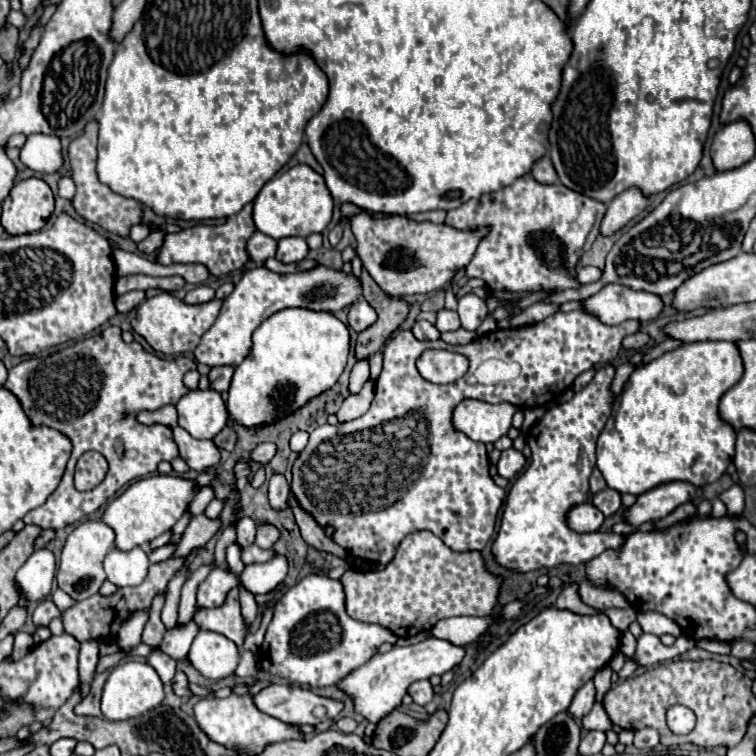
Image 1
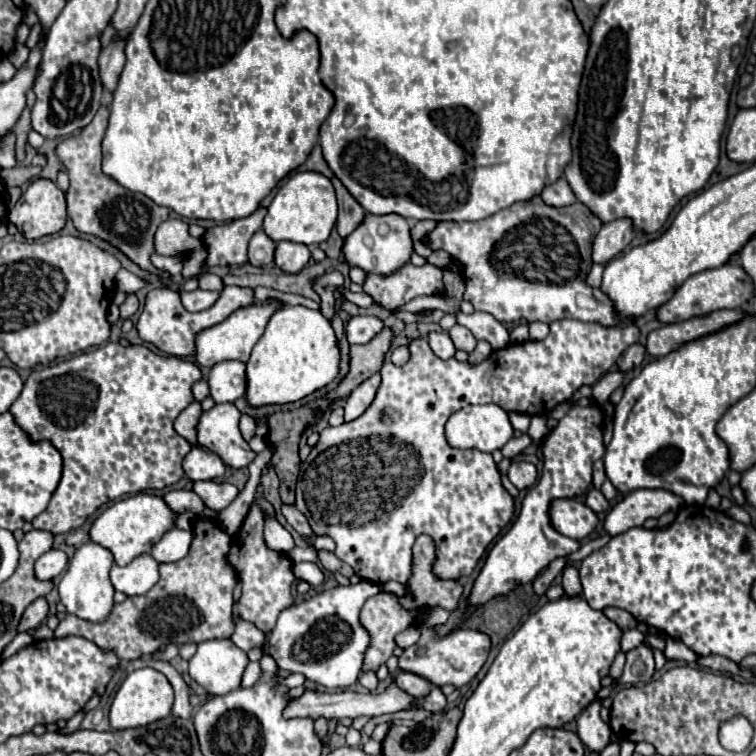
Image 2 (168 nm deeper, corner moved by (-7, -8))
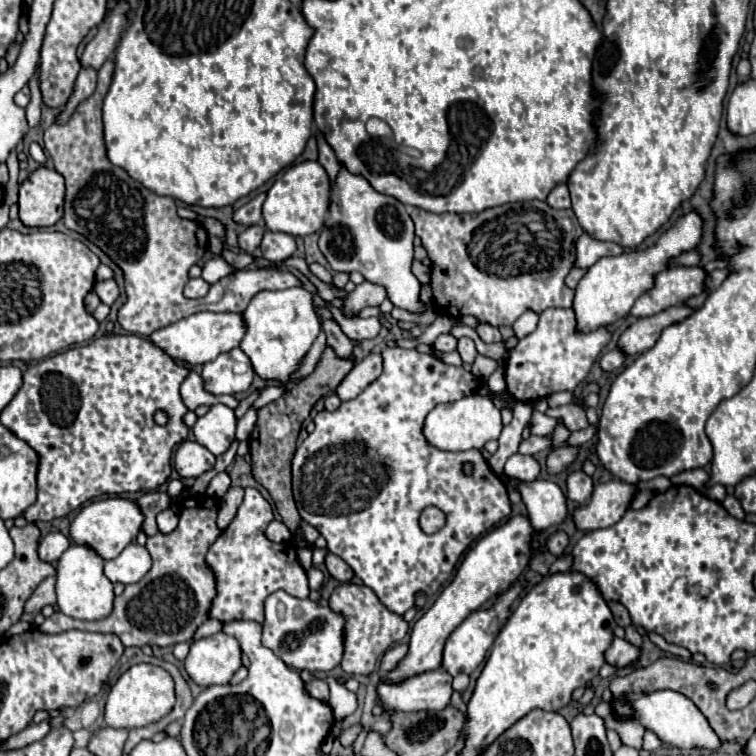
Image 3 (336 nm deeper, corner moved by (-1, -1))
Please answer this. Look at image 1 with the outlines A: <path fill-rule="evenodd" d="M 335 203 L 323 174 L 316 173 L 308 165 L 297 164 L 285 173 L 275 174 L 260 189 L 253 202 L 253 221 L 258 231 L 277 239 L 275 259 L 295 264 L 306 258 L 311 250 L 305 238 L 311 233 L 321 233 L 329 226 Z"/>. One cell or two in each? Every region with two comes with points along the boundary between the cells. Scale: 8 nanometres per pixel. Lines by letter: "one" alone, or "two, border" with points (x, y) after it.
A: two, border (304, 238), (291, 235), (277, 240)

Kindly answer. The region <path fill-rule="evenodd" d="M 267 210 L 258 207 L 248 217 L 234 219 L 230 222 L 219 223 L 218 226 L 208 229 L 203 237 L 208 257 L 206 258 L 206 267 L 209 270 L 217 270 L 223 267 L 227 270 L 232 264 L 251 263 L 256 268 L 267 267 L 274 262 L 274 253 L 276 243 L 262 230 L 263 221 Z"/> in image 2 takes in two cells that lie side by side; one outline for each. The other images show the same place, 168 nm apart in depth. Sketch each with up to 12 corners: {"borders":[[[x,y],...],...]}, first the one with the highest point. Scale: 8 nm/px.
{"borders":[[[267,210],[219,223],[203,237],[207,269],[248,262]],[[257,231],[249,240],[248,263],[256,268],[274,262],[276,243]]]}

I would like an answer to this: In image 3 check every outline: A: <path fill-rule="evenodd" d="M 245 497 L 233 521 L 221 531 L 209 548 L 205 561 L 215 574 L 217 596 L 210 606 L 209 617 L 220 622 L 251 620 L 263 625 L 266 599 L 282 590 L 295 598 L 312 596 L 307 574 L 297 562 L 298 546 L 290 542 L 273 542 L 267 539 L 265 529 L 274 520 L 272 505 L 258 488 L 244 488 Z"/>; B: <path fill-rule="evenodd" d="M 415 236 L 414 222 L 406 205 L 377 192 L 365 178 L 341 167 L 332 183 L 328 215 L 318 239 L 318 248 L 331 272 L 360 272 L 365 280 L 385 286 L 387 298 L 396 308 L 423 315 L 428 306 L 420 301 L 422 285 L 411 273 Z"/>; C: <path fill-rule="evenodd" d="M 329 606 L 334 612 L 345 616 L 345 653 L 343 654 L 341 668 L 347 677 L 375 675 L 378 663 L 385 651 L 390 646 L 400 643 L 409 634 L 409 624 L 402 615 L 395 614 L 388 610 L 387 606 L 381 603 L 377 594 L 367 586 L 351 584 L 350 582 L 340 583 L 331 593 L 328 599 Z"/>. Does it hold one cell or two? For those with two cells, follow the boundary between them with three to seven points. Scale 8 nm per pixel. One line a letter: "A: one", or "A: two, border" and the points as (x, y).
A: one
B: one
C: one

